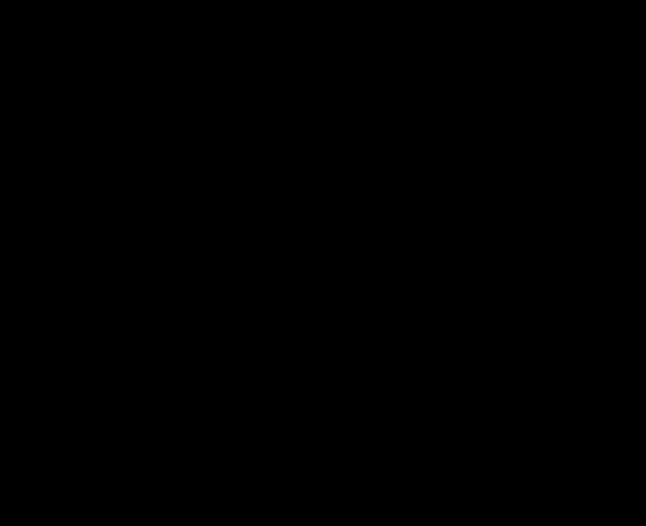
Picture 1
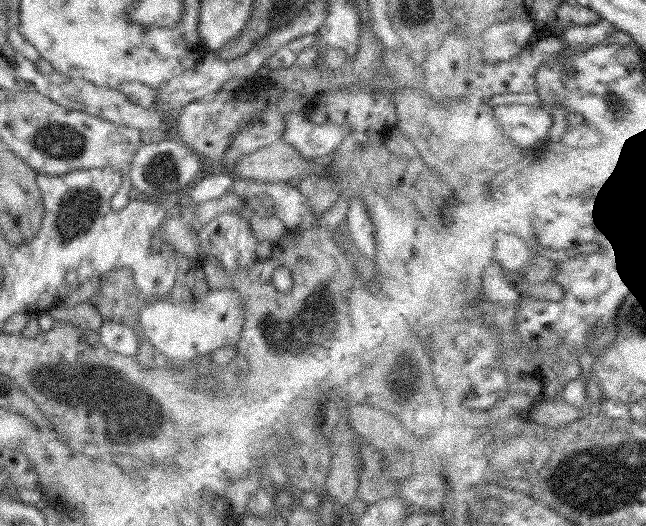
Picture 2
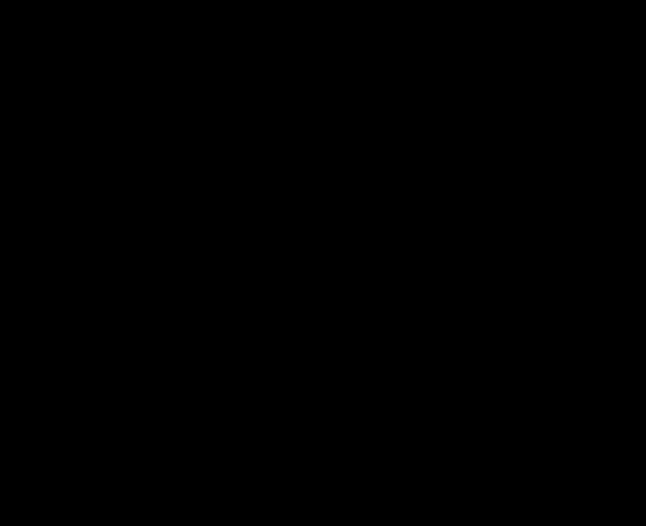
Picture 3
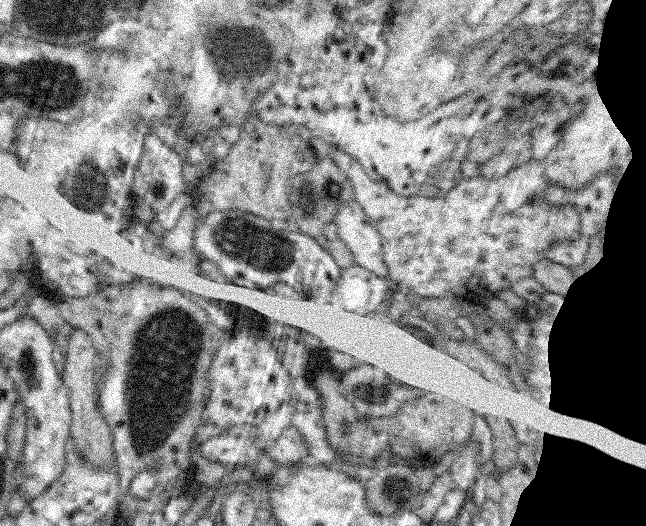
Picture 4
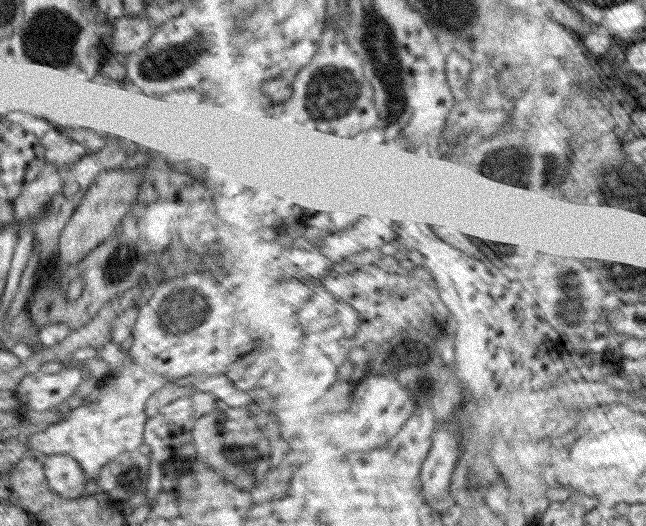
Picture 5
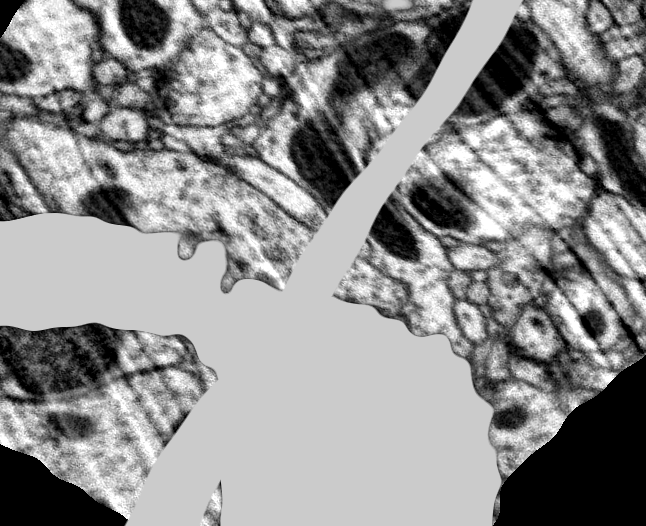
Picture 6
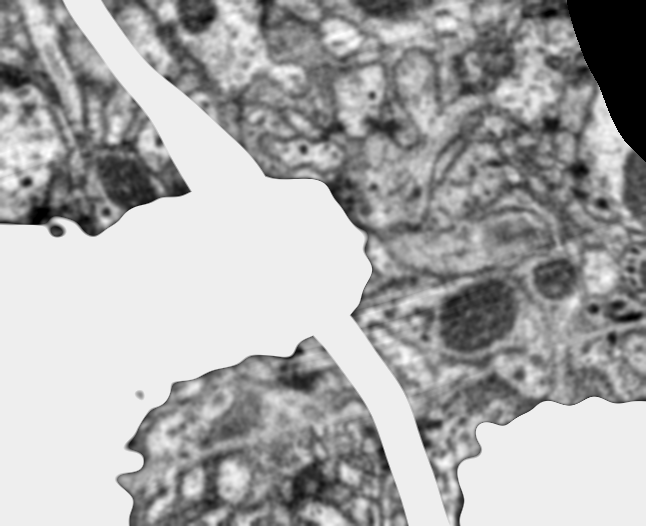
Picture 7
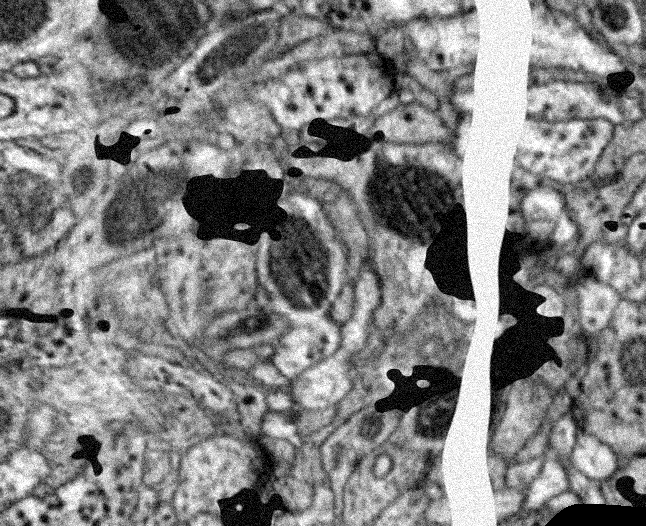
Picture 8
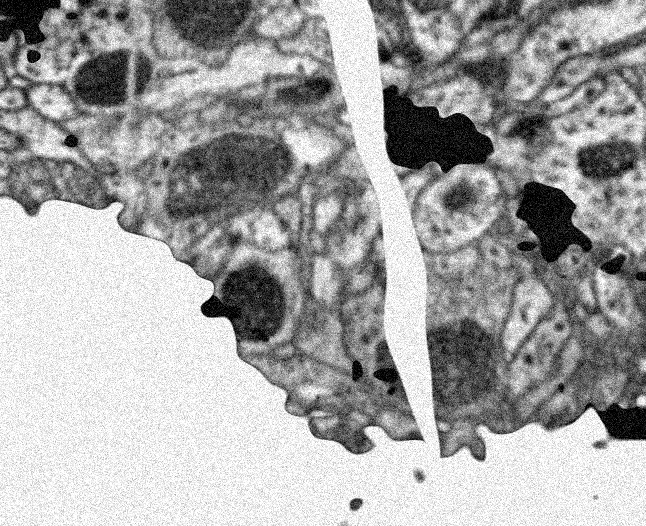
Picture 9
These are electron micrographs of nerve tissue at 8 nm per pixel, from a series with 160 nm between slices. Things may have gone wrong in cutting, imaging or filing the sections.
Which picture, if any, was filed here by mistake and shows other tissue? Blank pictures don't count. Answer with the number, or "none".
6

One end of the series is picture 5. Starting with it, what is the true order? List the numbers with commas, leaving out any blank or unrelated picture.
5, 4, 8, 9, 2, 7

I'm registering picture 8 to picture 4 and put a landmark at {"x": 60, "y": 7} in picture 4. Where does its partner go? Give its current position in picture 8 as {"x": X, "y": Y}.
{"x": 162, "y": 23}

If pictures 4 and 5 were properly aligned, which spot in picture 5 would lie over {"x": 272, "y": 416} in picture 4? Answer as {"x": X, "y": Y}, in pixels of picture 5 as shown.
{"x": 166, "y": 368}

